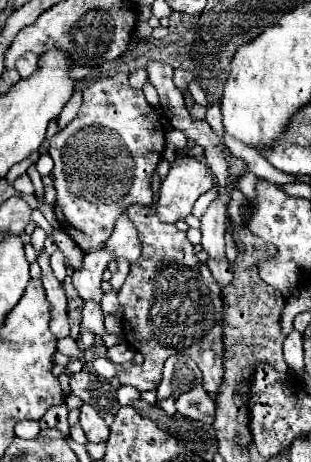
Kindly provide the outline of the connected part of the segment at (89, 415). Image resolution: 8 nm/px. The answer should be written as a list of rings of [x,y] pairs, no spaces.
[[[82,404],[80,408],[80,426],[88,438],[88,442],[104,442],[108,438],[108,426],[104,424],[104,420],[98,416],[98,412],[92,406]]]

